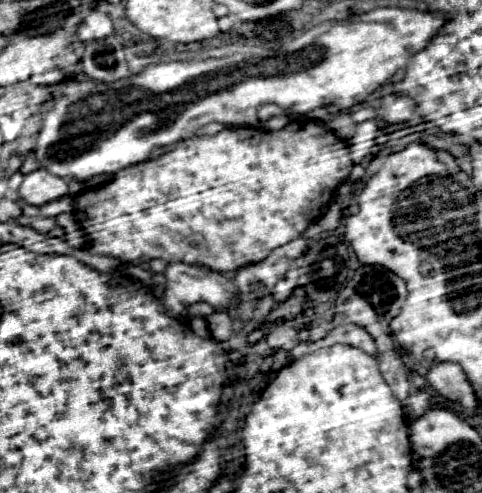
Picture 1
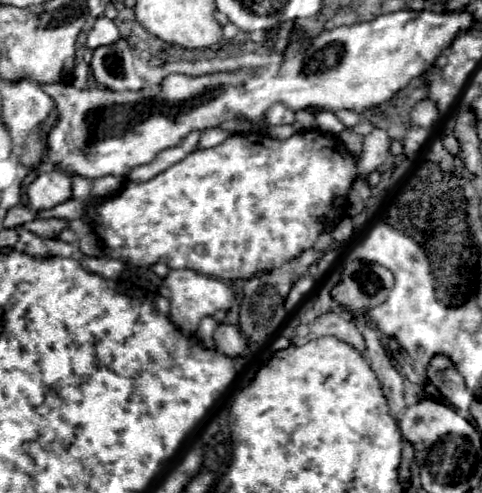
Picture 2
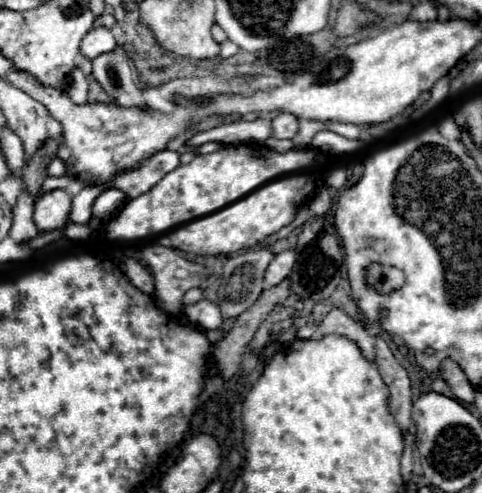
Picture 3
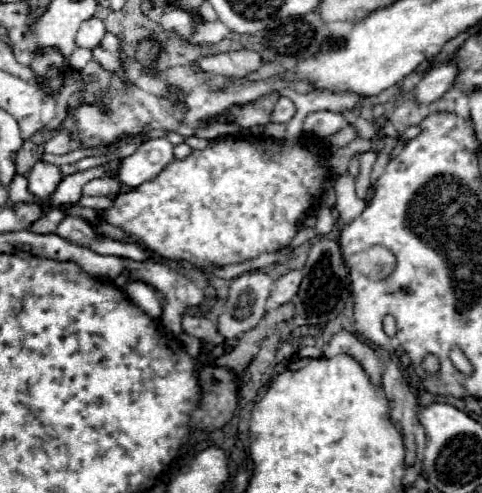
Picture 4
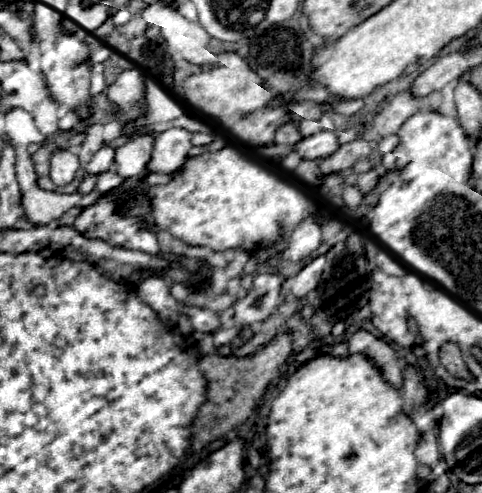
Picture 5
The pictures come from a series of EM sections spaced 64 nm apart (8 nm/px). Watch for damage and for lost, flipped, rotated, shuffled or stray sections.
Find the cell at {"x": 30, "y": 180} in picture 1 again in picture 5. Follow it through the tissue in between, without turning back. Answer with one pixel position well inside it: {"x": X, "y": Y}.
{"x": 65, "y": 164}

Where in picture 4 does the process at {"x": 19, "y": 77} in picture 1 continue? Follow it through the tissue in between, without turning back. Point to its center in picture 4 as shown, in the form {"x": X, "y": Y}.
{"x": 74, "y": 5}

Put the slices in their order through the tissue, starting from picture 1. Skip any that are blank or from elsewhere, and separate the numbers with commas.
1, 2, 3, 4, 5

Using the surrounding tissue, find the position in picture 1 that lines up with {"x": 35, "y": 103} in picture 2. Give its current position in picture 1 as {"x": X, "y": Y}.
{"x": 29, "y": 98}

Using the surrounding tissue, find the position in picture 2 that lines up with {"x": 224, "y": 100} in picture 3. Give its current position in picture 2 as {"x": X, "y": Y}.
{"x": 225, "y": 87}

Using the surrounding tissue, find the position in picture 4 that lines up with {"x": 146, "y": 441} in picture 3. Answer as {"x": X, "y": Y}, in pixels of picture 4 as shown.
{"x": 150, "y": 453}

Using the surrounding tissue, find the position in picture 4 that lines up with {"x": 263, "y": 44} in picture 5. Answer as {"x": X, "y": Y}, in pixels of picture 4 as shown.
{"x": 281, "y": 36}

